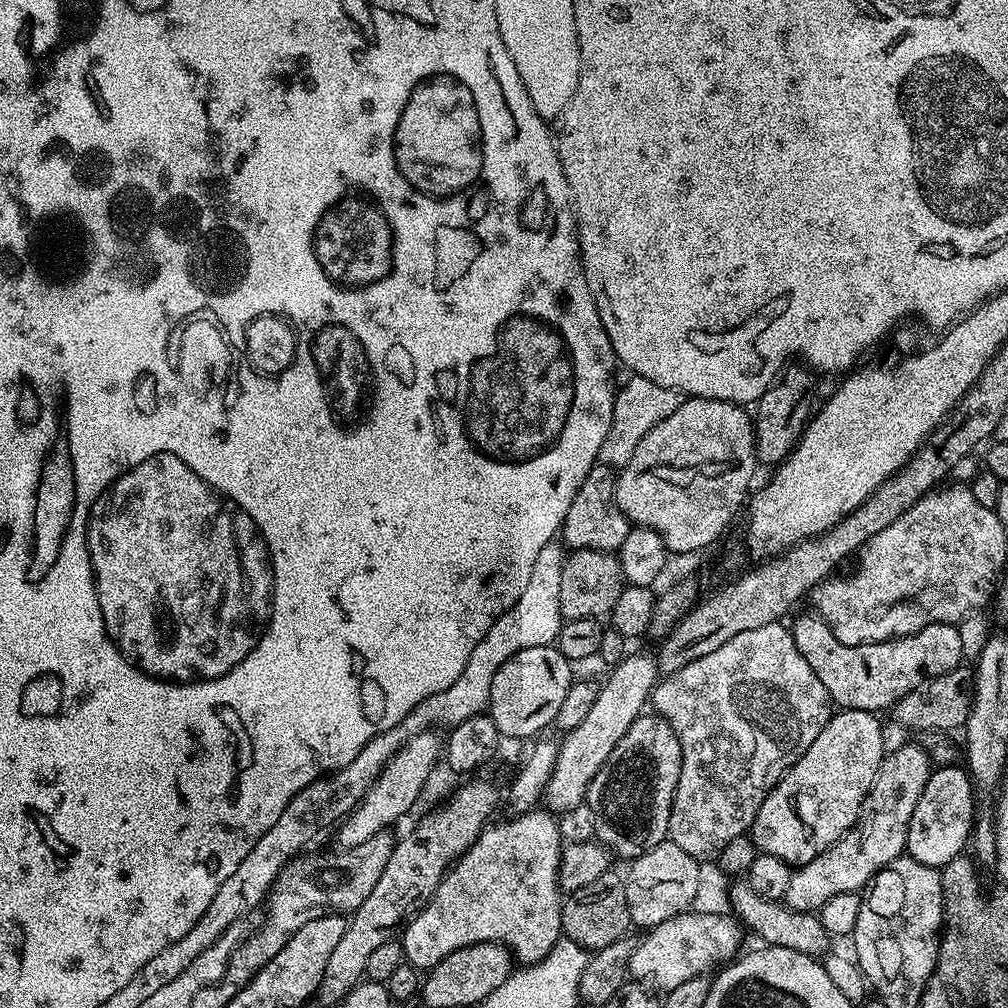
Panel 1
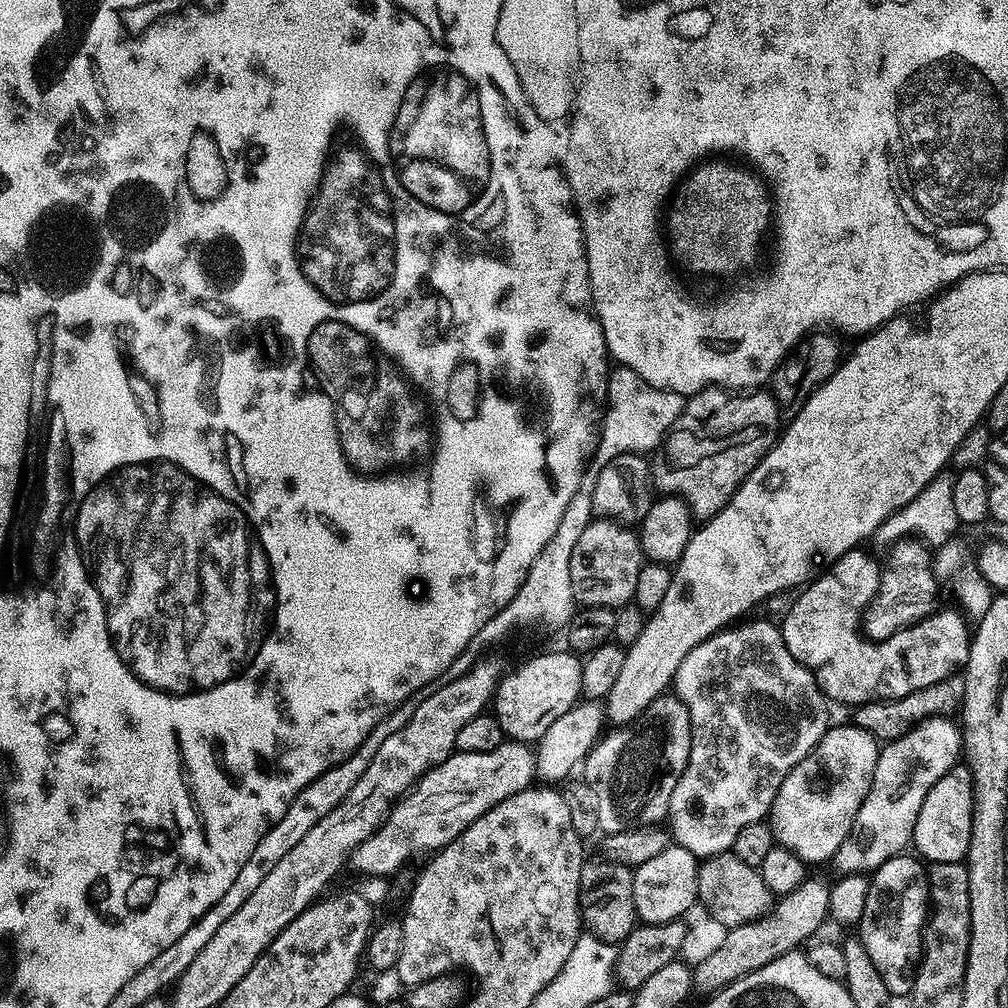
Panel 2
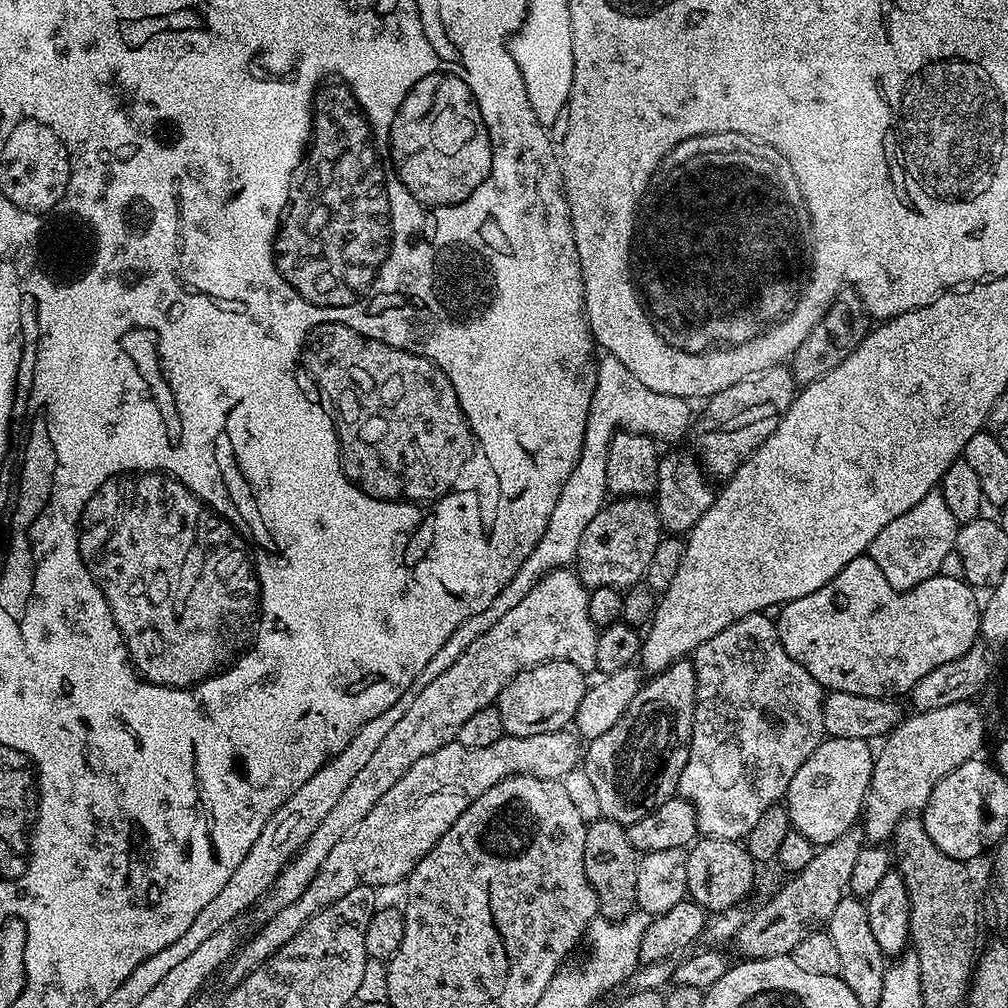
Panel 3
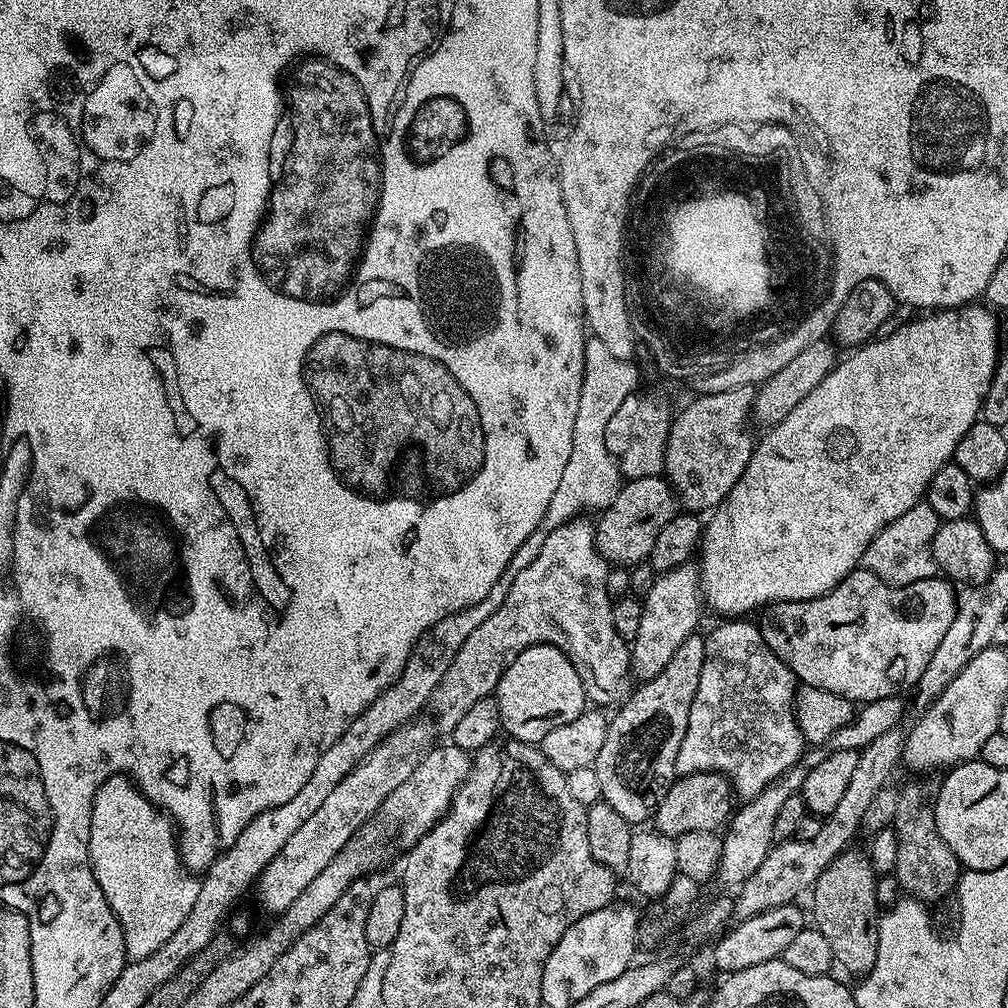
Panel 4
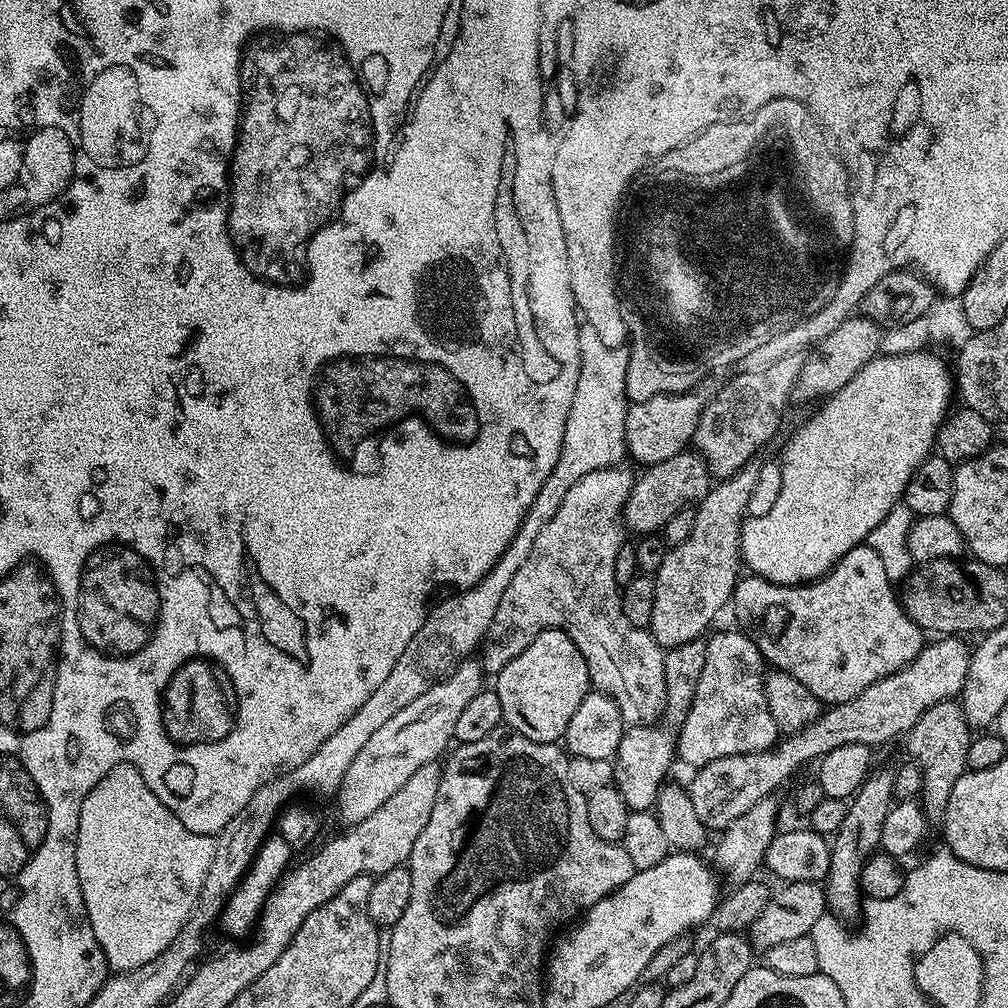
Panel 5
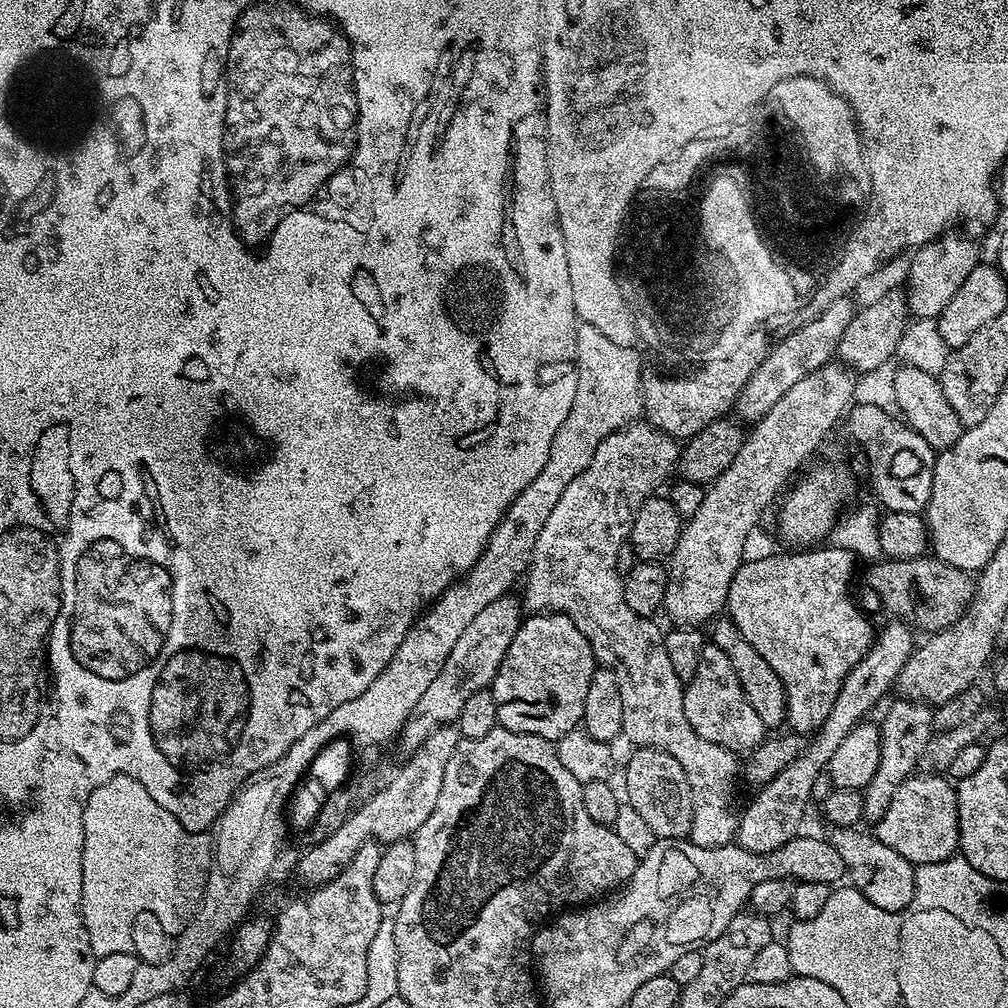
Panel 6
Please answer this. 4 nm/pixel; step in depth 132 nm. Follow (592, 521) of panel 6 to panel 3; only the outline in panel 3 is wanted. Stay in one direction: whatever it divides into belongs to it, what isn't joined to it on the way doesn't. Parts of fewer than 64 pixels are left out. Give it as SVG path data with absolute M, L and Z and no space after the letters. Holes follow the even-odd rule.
M571 567L555 568L553 572L546 573L530 590L530 594L526 594L526 598L522 598L522 602L514 606L514 610L506 610L506 614L502 614L502 618L498 618L498 622L494 622L494 626L490 626L486 634L474 638L474 642L466 646L466 650L458 658L458 662L450 666L450 670L442 670L442 674L438 674L438 678L434 678L434 682L430 682L426 690L416 693L414 702L410 702L410 710L406 710L406 714L402 714L402 718L398 718L398 723L390 729L390 734L382 738L378 750L374 750L374 755L368 759L366 766L362 766L361 772L354 777L354 782L346 786L346 791L342 793L342 798L338 798L334 810L330 810L326 818L322 818L322 826L318 826L318 830L310 834L304 847L280 871L274 891L266 900L269 909L290 906L290 902L294 902L294 898L298 898L302 890L306 890L306 886L310 886L312 879L320 873L322 862L326 862L330 850L334 850L334 846L338 846L338 842L342 842L342 838L359 826L362 818L370 814L370 810L374 810L378 798L382 798L382 794L386 794L386 790L390 790L390 786L394 786L394 782L398 782L398 778L402 778L402 774L406 774L406 770L410 770L410 766L414 766L418 758L453 743L466 718L478 714L478 710L493 707L499 701L500 691L519 672L525 672L535 664L545 664L548 660L565 660L574 662L574 666L581 668L585 674L591 673L596 666L594 654L598 651L598 629L590 618L588 593L589 589L585 588Z

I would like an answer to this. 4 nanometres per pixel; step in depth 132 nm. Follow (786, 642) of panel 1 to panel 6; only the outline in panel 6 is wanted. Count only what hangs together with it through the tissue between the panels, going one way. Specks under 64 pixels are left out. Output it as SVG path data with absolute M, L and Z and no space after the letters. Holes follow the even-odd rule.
M705 643L702 658L698 658L698 670L694 670L694 678L686 682L684 705L686 722L690 722L690 726L694 726L694 734L702 734L706 742L718 742L718 746L726 746L731 752L744 754L759 748L766 739L762 718L758 718L754 706L746 702L746 694L742 694L742 682L738 682L738 674L734 674L730 658L726 658L717 644Z

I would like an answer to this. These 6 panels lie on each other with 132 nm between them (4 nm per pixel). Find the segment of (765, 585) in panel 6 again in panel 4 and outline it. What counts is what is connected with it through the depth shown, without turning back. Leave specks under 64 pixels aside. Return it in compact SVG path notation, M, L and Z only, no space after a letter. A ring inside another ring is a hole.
M857 570L848 575L842 582L838 582L838 586L834 586L826 594L822 594L813 600L781 600L775 604L767 605L762 612L764 617L758 620L758 627L766 646L770 646L770 650L774 650L774 654L795 674L797 681L801 685L809 684L822 690L830 690L830 694L838 694L842 698L863 706L874 702L878 698L900 696L903 693L903 688L908 688L908 690L915 689L916 683L922 678L922 670L926 670L930 657L934 655L934 649L937 648L938 642L942 642L942 637L946 634L946 630L950 630L950 622L954 622L957 595L957 589L944 578L922 580L914 582L912 585L896 587L888 585L873 572Z

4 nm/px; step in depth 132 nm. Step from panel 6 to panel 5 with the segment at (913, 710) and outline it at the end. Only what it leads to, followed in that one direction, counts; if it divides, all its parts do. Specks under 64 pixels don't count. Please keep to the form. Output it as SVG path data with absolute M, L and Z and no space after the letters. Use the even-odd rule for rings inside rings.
M890 767L869 771L868 777L862 782L862 786L856 791L855 796L848 800L848 813L842 826L838 826L836 835L831 837L830 870L828 879L823 881L824 898L826 908L831 915L836 916L842 922L848 920L859 921L862 916L862 891L860 879L862 878L862 866L872 856L875 856L880 848L882 838L882 825L886 822L886 814L890 814L894 803L895 771Z

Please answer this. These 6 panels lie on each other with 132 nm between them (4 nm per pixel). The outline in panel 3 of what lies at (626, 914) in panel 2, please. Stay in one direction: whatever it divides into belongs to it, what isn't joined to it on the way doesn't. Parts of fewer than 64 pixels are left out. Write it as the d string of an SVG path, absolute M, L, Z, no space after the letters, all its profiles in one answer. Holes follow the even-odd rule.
M593 820L586 830L584 851L586 878L594 886L598 898L599 915L605 920L621 920L626 914L637 911L636 891L638 890L638 853L630 842L625 825L605 820Z

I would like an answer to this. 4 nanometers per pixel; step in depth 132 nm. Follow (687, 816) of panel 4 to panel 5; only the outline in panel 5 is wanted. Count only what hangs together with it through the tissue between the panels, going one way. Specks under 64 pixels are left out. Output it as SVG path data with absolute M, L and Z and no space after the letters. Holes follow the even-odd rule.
M948 634L943 638L936 638L933 642L925 643L924 649L907 664L902 670L874 682L874 686L866 686L858 698L850 698L850 702L842 702L825 707L820 717L810 726L806 726L800 732L794 732L777 739L775 745L767 752L755 752L754 754L734 754L726 758L714 758L714 762L699 765L692 776L692 781L686 784L688 797L694 806L694 814L709 830L723 830L734 822L734 818L742 818L750 806L762 802L762 798L773 795L802 764L812 760L819 761L820 757L830 754L830 750L838 750L838 746L847 744L867 744L877 746L892 740L895 736L903 737L922 718L930 706L934 706L943 700L956 700L966 682L968 667L972 661L969 645L964 645L959 635Z

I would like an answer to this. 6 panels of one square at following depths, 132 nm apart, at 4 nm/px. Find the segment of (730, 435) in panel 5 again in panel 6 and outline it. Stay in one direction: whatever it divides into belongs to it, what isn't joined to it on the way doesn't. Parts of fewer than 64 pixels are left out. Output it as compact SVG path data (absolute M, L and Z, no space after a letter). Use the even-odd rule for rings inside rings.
M845 298L834 302L834 306L826 306L818 318L806 322L806 326L798 326L798 330L788 333L786 336L779 337L780 344L773 343L768 350L768 357L750 374L750 382L742 386L734 405L735 415L740 415L748 426L756 424L775 406L790 386L798 382L801 378L806 378L814 370L818 370L823 364L829 363L837 355L842 334L846 334L846 326L850 326L854 315L853 301Z

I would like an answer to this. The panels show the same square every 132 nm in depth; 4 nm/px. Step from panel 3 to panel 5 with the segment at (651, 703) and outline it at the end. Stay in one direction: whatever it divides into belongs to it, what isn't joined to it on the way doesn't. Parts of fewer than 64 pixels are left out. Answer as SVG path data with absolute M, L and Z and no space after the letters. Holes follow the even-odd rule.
M701 638L682 642L682 646L674 646L665 651L666 707L662 713L663 722L629 727L621 738L612 765L612 779L631 811L649 811L655 805L660 787L669 779L668 771L672 768L672 760L677 759L677 733L673 730L679 729L683 724L694 702L694 690L698 686L698 678L702 678L702 666L706 666L707 645L707 639ZM665 722L672 727L672 732L664 725Z

